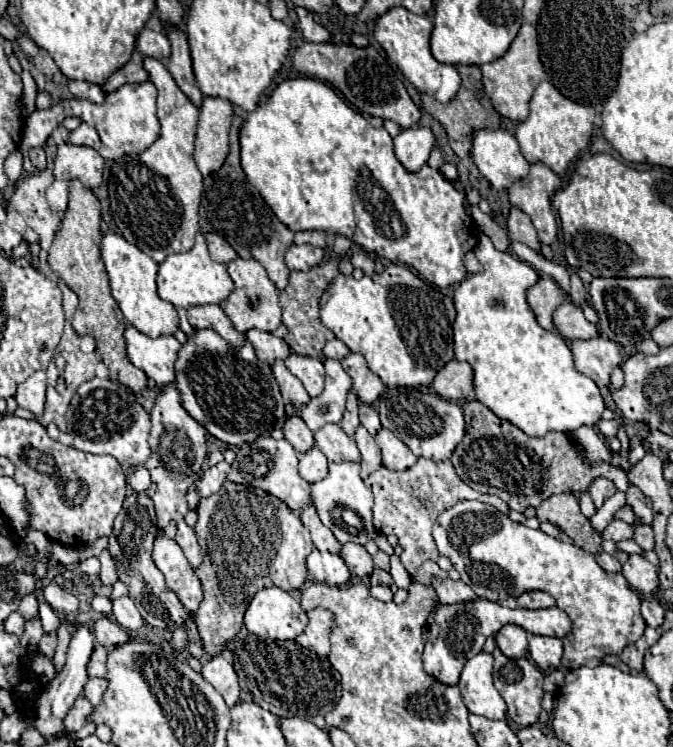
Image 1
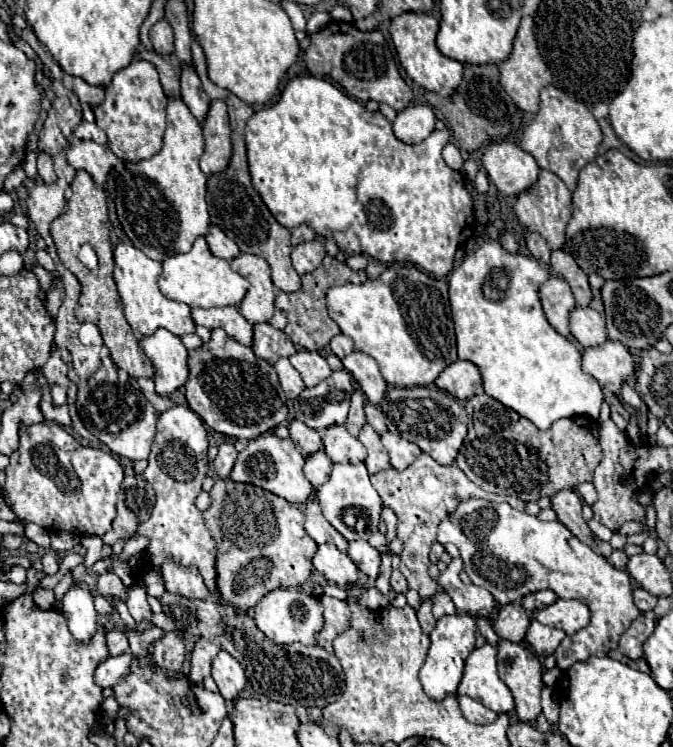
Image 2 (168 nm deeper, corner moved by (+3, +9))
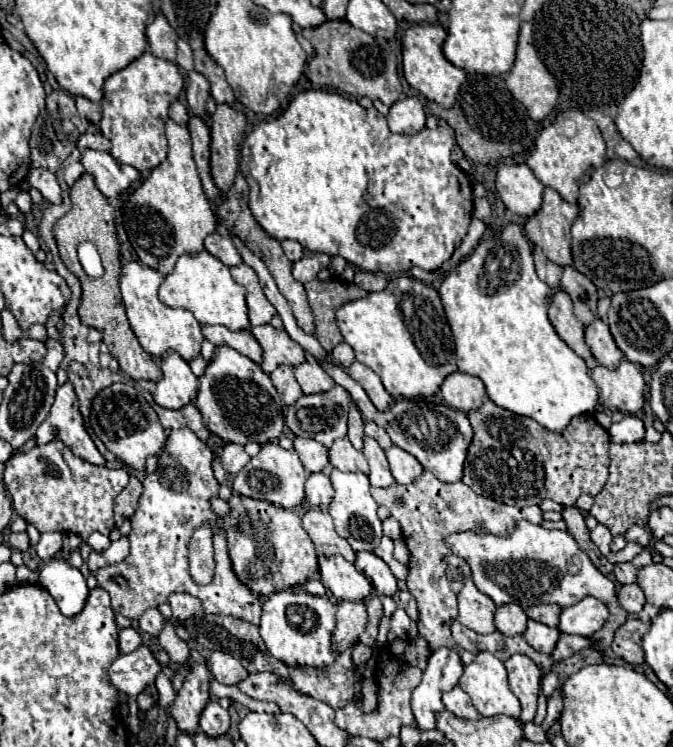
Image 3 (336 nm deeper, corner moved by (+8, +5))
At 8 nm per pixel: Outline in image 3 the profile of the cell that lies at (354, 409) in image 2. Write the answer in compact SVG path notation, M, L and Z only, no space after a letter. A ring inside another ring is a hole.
M351 405L351 409L349 409L347 439L353 443L355 449L363 447L363 417L361 417L361 413L359 413L359 409L355 405Z

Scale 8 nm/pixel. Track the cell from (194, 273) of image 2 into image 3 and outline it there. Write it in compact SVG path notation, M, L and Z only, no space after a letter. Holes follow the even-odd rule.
M205 249L193 255L181 255L175 263L173 273L165 277L165 281L159 287L159 299L169 307L183 307L195 315L195 319L205 325L225 325L229 329L249 329L247 319L247 305L245 305L245 293L243 285L239 285L231 273L229 267L225 267L219 259L215 259Z

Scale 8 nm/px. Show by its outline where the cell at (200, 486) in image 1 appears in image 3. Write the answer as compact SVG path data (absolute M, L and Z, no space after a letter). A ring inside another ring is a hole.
M227 443L223 447L221 453L221 465L225 469L227 475L235 475L239 473L249 461L249 455L243 451L243 445L235 445L235 443Z

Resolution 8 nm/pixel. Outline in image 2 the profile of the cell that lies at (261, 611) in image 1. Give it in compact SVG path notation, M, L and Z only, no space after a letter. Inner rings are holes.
M274 589L254 607L254 621L258 629L278 645L302 643L302 645L316 645L316 637L324 627L324 607L318 597L306 595L300 589ZM294 609L294 615L292 615Z

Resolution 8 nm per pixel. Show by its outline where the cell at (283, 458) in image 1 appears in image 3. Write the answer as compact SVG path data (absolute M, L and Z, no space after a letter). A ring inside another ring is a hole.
M263 443L259 455L251 457L251 461L235 475L233 491L253 499L269 501L283 509L291 509L301 505L305 499L305 489L303 489L305 479L307 479L307 471L301 465L299 455L295 451L287 451L277 443Z

